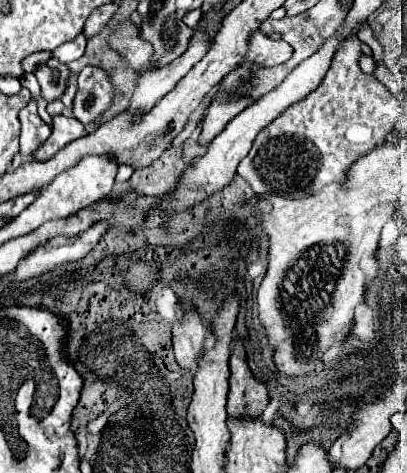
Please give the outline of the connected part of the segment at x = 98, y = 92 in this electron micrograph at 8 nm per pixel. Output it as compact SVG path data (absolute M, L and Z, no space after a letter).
M85 67L79 73L79 89L73 99L73 117L91 127L109 107L113 97L113 85L107 73L99 67Z

